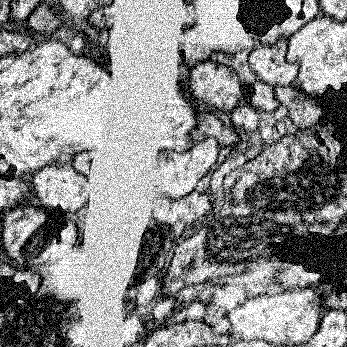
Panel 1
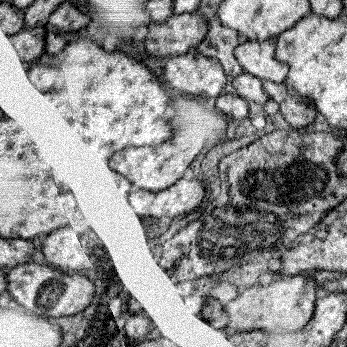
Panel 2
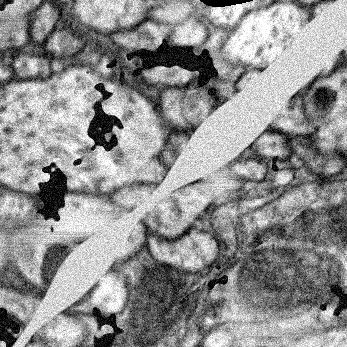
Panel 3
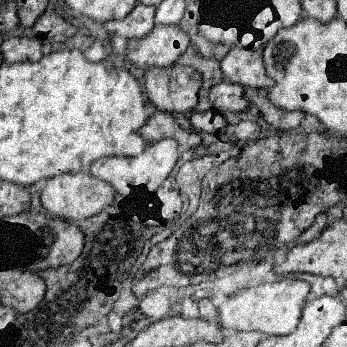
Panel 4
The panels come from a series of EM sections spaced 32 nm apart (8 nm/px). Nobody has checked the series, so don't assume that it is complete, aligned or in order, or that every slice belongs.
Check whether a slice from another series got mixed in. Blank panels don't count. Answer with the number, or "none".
none

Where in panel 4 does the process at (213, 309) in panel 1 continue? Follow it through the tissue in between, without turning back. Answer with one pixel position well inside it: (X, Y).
(208, 311)

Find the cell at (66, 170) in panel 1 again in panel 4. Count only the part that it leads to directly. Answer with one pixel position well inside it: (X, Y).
(73, 197)

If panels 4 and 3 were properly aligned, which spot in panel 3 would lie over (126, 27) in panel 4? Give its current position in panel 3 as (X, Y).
(133, 41)

